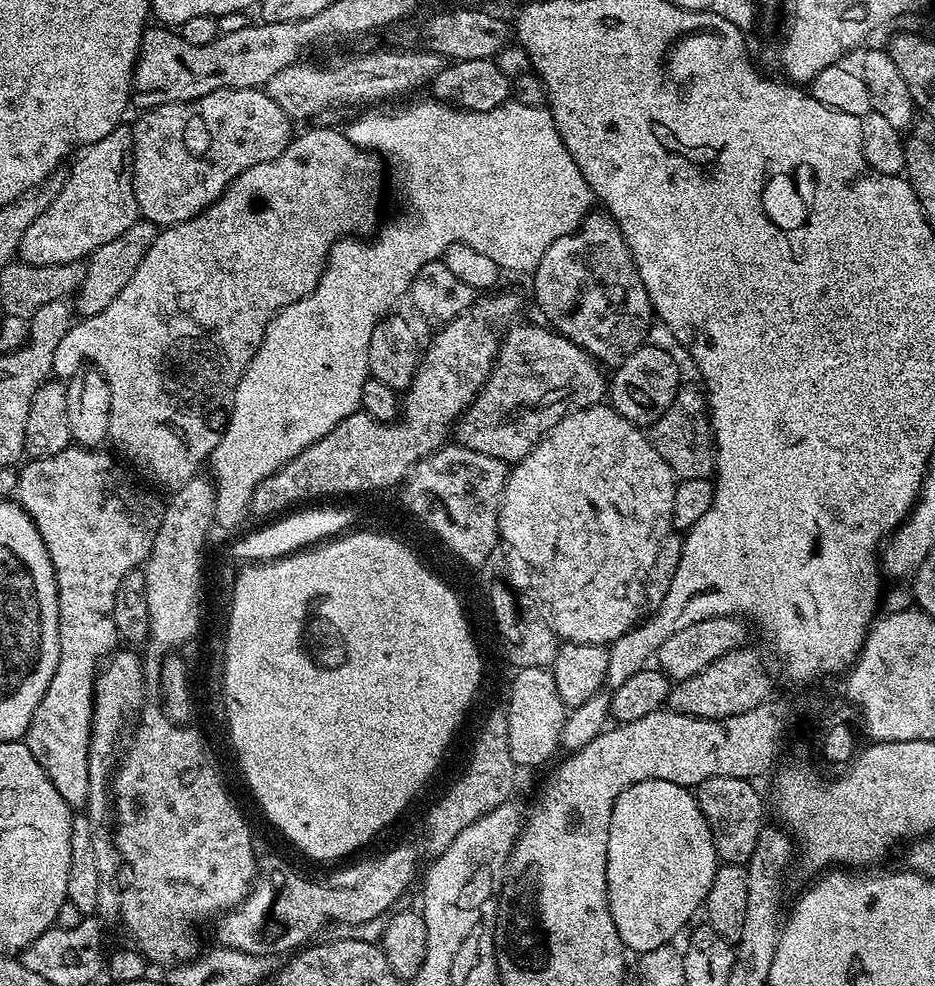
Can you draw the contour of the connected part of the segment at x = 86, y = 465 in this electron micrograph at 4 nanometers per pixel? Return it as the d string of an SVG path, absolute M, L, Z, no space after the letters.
M70 446L53 456L38 456L27 461L28 465L18 472L15 495L18 502L30 514L34 526L38 526L38 534L42 534L42 542L46 542L46 550L50 554L50 562L54 566L56 585L58 586L58 666L54 666L54 678L50 678L50 686L46 686L46 694L42 694L42 702L38 702L38 710L34 710L34 718L30 718L28 733L22 738L22 742L34 754L38 766L46 770L46 778L54 782L54 790L68 803L69 808L80 810L87 805L90 794L90 734L92 733L92 703L94 702L94 690L96 689L96 676L105 660L117 651L118 637L114 626L114 594L118 594L118 586L122 586L122 578L126 574L137 571L147 561L150 550L154 546L154 534L158 534L158 526L162 522L164 504L156 501L148 492L143 492L130 477L124 473L124 468L111 456L100 448L82 448Z

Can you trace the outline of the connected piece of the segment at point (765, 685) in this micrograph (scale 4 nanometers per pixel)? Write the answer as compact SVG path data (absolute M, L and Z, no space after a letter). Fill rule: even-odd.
M745 646L722 654L722 658L706 666L702 674L675 681L668 693L667 707L673 712L681 712L694 718L721 720L752 711L772 695L772 680L768 677L759 654L751 646Z

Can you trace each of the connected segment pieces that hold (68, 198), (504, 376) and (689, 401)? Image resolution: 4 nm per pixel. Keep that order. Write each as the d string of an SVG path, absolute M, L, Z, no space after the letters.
M118 127L89 148L79 149L71 164L72 169L67 169L58 198L54 198L54 202L50 202L50 206L46 206L46 210L38 214L38 218L34 218L30 226L26 226L26 234L22 234L18 256L23 263L65 264L75 260L83 261L94 250L98 250L98 246L110 242L110 238L118 238L122 230L130 230L130 226L134 226L141 219L138 202L132 193L131 127Z
M513 323L505 331L484 390L472 401L454 428L455 441L464 448L472 448L505 462L515 462L530 454L534 445L544 439L562 417L578 408L595 407L608 392L605 373L588 352L582 351L555 329L519 323Z
M681 383L680 389L674 394L674 402L670 402L670 410L666 410L666 414L662 414L662 418L658 418L658 422L651 425L650 439L652 445L658 450L658 454L680 480L689 480L690 478L706 480L713 475L716 466L716 446L712 438L712 421L708 402L699 383Z

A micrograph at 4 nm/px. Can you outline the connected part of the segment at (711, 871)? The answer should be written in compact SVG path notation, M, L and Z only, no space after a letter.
M661 780L638 782L627 788L614 802L610 830L608 831L608 905L610 906L610 914L614 918L614 926L618 930L618 938L624 943L625 949L629 953L639 954L658 950L663 944L672 944L675 941L675 936L680 931L683 933L693 923L693 921L691 922L692 915L703 909L704 899L710 890L710 882L714 882L717 867L718 857L714 850L712 835L706 826L706 818L702 818L702 810L698 806L695 795L689 789L678 786L674 782L662 782Z

